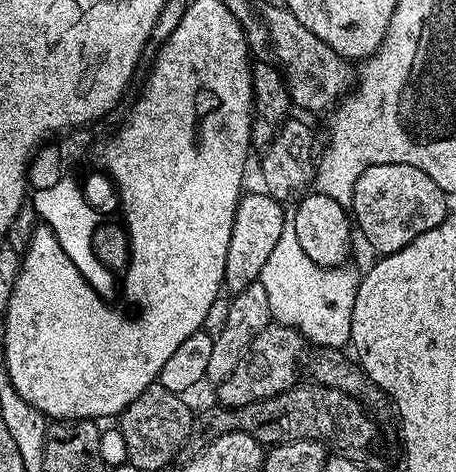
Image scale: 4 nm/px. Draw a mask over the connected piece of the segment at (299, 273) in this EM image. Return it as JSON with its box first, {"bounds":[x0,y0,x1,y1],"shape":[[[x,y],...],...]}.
{"bounds":[258,233,358,349],"shape":[[[285,233],[278,241],[278,245],[274,246],[274,251],[267,258],[266,265],[262,266],[258,282],[266,289],[266,297],[270,297],[272,317],[279,326],[293,327],[305,340],[313,339],[311,342],[321,347],[344,349],[352,343],[352,314],[358,275],[355,275],[348,265],[323,267],[316,264],[302,249],[298,237],[292,233]]]}

